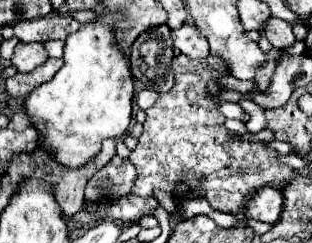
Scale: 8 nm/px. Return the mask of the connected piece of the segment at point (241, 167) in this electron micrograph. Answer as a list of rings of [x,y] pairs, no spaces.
[[[178,55],[172,59],[172,71],[176,79],[174,87],[168,93],[160,93],[156,103],[146,111],[144,133],[128,157],[138,171],[132,193],[154,197],[154,189],[162,189],[174,197],[174,189],[178,195],[200,191],[216,211],[236,215],[256,189],[274,181],[284,185],[294,177],[294,169],[284,165],[280,153],[264,141],[244,141],[228,135],[224,127],[226,117],[218,109],[220,99],[212,97],[226,91],[220,87],[220,79],[232,75],[222,57],[188,59]]]

